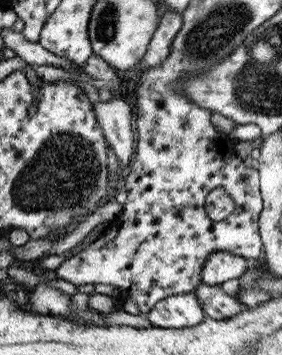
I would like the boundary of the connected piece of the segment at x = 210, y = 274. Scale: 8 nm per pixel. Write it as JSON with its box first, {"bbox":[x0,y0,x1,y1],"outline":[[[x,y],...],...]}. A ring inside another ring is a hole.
{"bbox":[201,252,250,286],"outline":[[[229,252],[210,253],[201,268],[201,281],[210,286],[220,286],[224,281],[239,279],[246,271],[250,261]]]}

